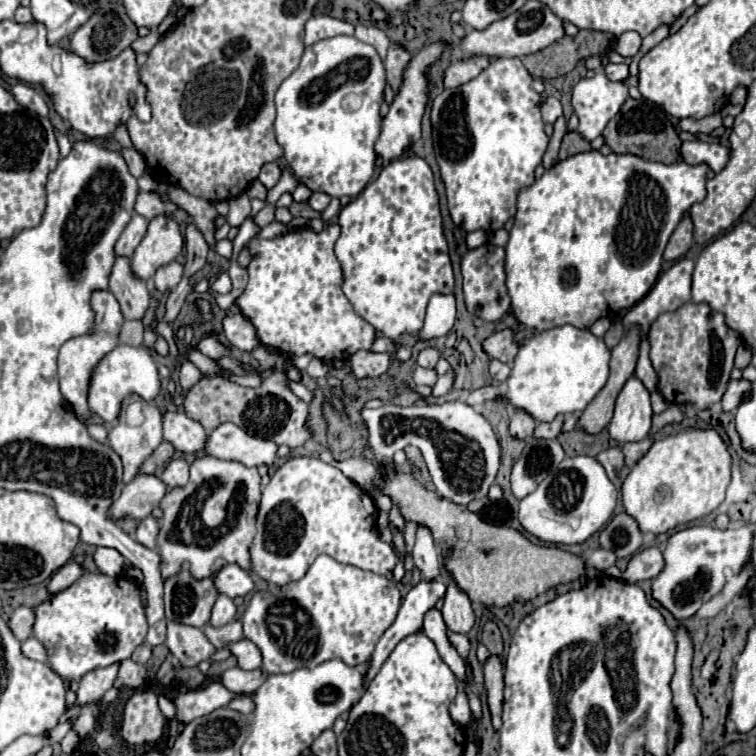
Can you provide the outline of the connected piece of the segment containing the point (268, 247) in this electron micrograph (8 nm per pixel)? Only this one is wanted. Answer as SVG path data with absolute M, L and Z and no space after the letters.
M333 224L319 234L311 228L303 228L271 240L251 240L251 262L247 266L249 284L235 304L255 326L259 346L289 356L311 352L327 364L347 360L357 350L369 350L373 346L375 328L355 314L343 294L343 272L333 252L337 238L339 226Z

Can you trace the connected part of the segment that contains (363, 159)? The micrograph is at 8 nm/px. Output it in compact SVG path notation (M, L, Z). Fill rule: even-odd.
M333 36L305 48L297 70L279 86L275 96L275 138L283 148L297 182L305 184L311 192L323 192L333 198L357 196L367 186L377 158L373 144L381 130L379 108L383 102L383 90L383 60L371 44L365 44L355 36Z

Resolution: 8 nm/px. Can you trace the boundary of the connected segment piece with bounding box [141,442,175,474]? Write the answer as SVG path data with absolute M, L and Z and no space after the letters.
M161 442L161 444L157 446L157 450L155 450L155 452L145 460L145 464L141 466L141 474L155 474L155 472L159 472L159 470L173 458L173 454L175 454L173 444Z

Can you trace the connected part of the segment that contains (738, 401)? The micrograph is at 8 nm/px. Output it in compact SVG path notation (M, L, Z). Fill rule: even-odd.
M731 380L721 404L723 404L723 410L725 412L733 412L737 406L741 406L743 402L749 400L749 394L751 394L751 382L747 380Z

